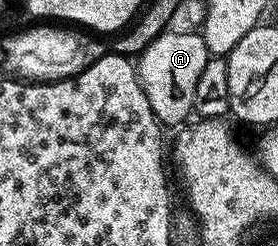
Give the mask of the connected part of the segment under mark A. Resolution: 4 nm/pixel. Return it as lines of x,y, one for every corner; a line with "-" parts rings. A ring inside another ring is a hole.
170,29
160,34
136,59
137,79
151,104
162,127
180,127
190,121
195,104
195,87
207,60
211,57
207,44
200,32
186,32
184,29
-
189,33
189,34
184,34
-
181,122
181,123
180,123

